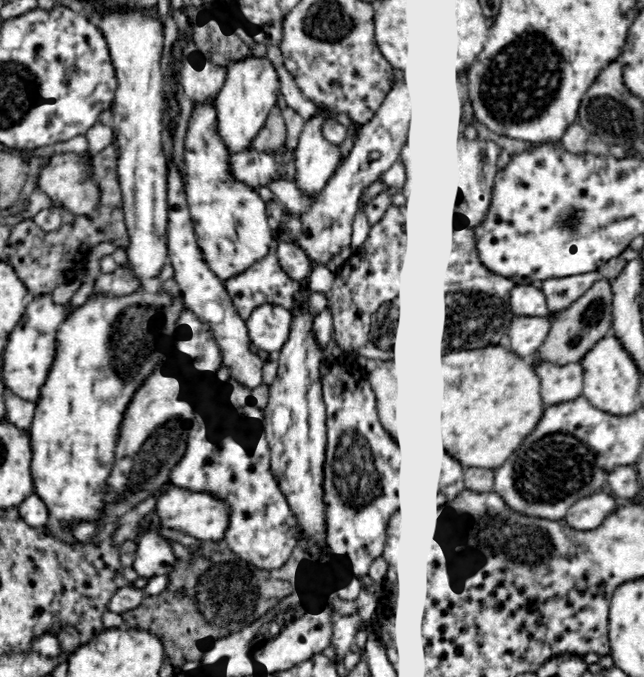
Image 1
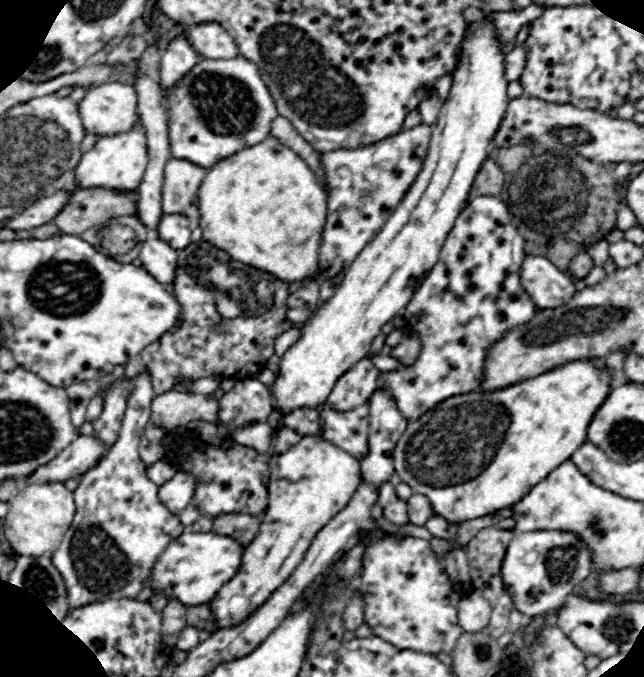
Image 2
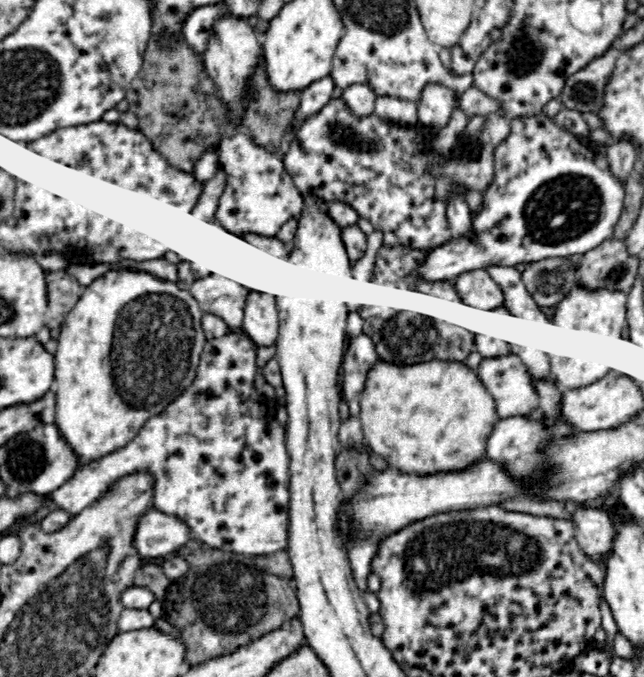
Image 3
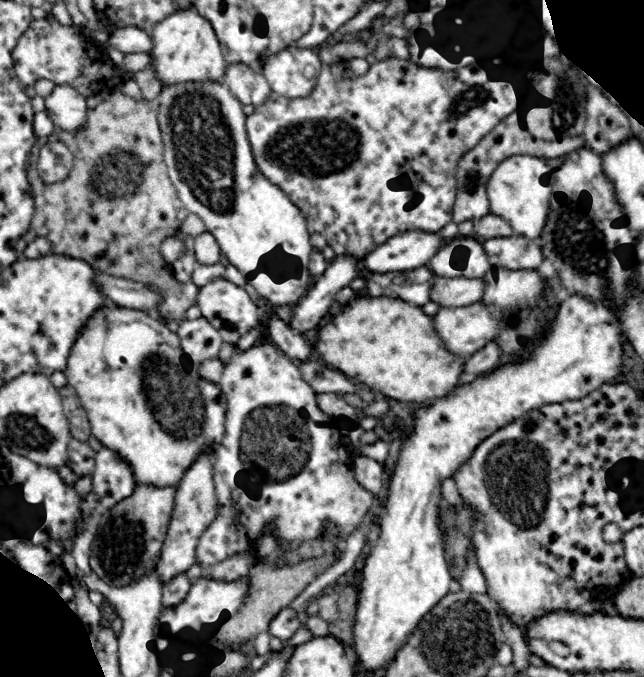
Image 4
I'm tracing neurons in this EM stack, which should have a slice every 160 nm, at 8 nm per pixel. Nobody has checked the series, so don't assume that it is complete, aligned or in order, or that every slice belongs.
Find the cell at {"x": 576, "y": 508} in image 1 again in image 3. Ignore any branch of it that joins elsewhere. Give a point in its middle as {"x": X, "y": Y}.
{"x": 593, "y": 528}

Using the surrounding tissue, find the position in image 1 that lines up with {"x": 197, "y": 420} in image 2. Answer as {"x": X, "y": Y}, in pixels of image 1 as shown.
{"x": 351, "y": 197}

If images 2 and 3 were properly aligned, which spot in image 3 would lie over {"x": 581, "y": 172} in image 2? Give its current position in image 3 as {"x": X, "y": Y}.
{"x": 217, "y": 635}

